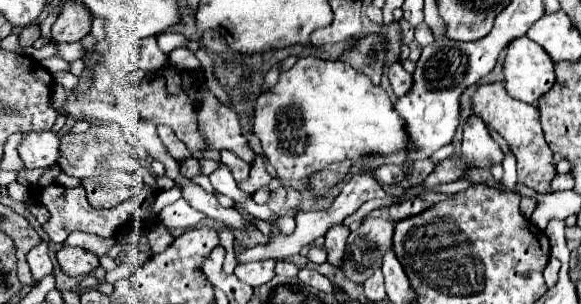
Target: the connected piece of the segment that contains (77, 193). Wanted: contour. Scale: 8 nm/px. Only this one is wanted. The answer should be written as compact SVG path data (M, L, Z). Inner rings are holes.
M50 184L48 188L38 188L34 192L36 200L40 204L44 204L48 208L48 212L52 214L52 218L42 226L50 240L52 242L64 242L68 238L70 232L74 230L84 230L84 232L92 232L92 234L98 234L98 236L114 236L118 232L120 226L126 226L130 220L142 220L146 216L152 214L152 204L158 196L158 190L150 188L148 184L144 184L144 192L134 196L134 198L128 198L124 202L120 202L118 206L114 208L94 208L88 198L86 198L86 190L82 186L76 186L76 188L64 188L64 186L58 186L58 184Z

